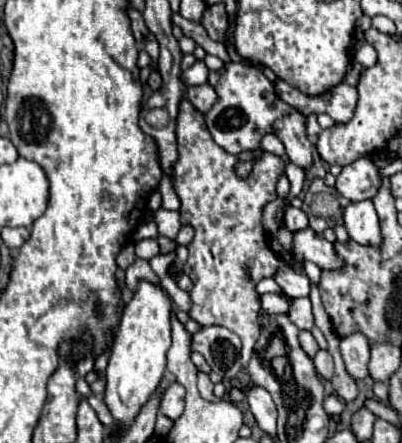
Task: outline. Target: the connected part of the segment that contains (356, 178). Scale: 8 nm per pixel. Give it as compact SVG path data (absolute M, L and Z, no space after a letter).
M361 156L355 162L347 164L341 170L341 174L337 176L337 184L335 184L339 194L345 196L351 202L371 200L377 194L379 186L381 186L379 170L365 156Z

